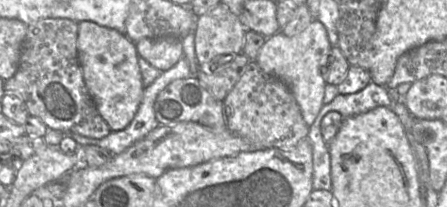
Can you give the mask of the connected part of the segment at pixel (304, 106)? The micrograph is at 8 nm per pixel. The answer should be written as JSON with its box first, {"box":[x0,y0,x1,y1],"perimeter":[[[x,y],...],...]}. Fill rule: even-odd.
{"box":[255,19,332,126],"perimeter":[[[314,19],[305,30],[295,36],[289,37],[279,31],[268,37],[255,60],[265,74],[282,80],[288,86],[300,108],[302,118],[308,126],[313,124],[324,106],[323,98],[326,82],[321,75],[321,68],[327,67],[331,48],[332,45],[329,42],[325,26]]]}

